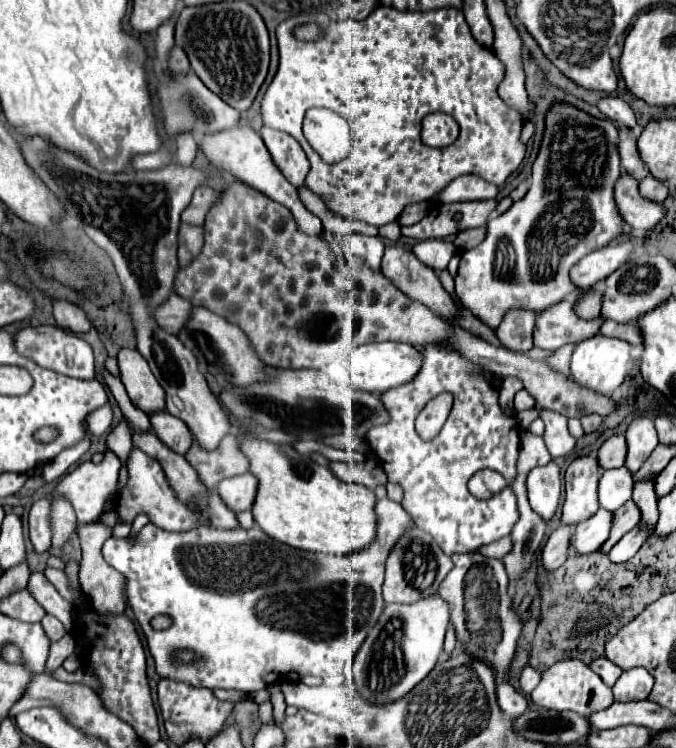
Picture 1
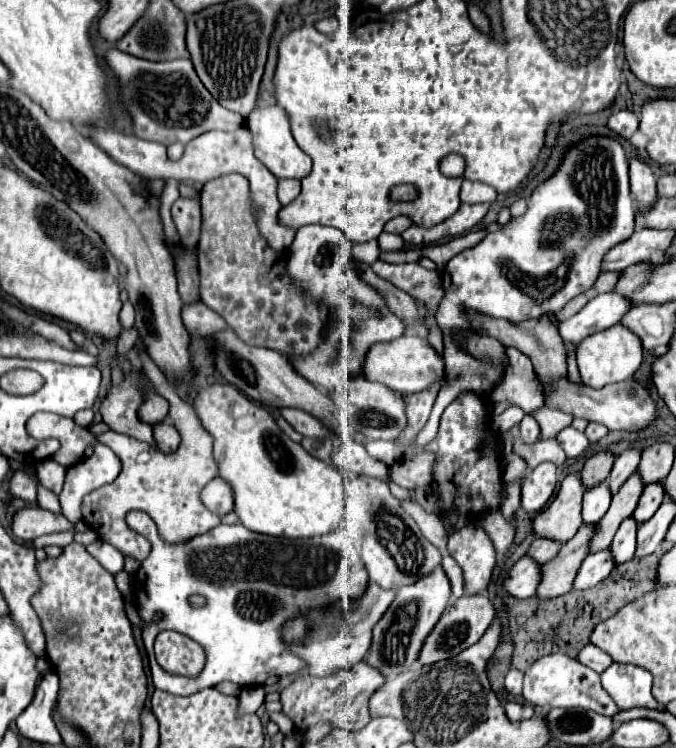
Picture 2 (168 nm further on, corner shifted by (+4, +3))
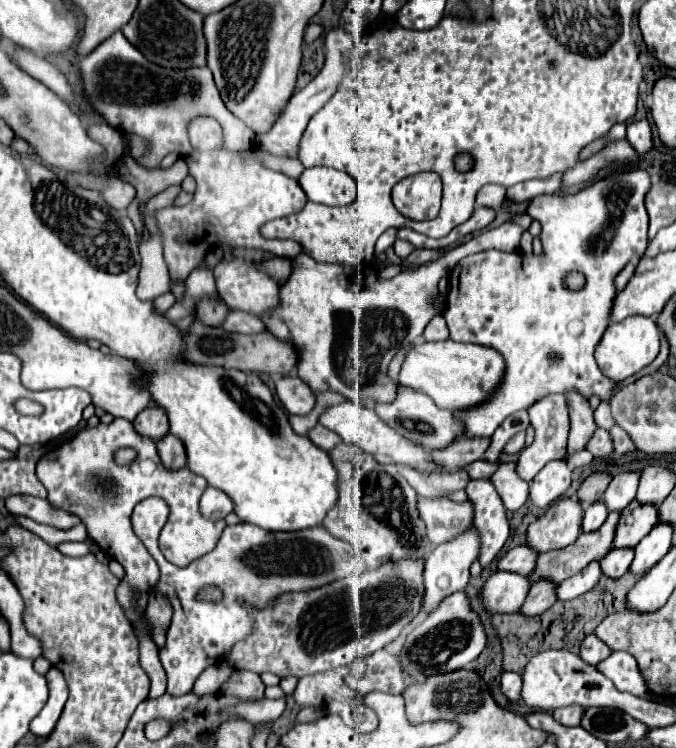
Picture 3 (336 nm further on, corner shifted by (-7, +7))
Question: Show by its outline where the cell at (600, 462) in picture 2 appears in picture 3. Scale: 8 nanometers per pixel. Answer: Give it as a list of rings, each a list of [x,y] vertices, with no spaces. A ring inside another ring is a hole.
[[[598,471],[598,473],[592,473],[590,477],[586,477],[584,483],[578,489],[580,501],[584,501],[584,503],[600,501],[608,483],[610,483],[610,479],[612,479],[612,475],[608,471]]]

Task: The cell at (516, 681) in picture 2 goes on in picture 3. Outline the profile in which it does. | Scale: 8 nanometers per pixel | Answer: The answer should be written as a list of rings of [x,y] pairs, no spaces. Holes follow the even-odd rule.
[[[504,673],[502,675],[502,691],[510,701],[518,701],[522,693],[522,675],[520,673]]]

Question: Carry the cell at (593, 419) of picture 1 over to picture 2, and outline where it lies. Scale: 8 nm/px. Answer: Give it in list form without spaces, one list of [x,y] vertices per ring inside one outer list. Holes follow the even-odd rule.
[[[589,423],[587,431],[585,431],[585,435],[589,437],[589,441],[591,441],[591,443],[601,441],[601,439],[603,439],[607,433],[609,433],[609,429],[607,429],[605,425],[599,425],[599,423]]]

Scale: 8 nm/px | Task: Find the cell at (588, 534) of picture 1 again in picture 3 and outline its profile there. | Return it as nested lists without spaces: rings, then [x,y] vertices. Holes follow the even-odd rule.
[[[530,545],[514,547],[498,561],[498,569],[514,571],[514,573],[520,573],[520,575],[530,575],[534,571],[534,567],[536,567],[538,555],[540,553]]]

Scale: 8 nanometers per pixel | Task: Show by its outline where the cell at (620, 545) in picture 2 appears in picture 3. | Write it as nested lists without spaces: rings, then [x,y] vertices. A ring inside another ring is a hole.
[[[620,547],[620,549],[612,549],[602,561],[602,573],[616,579],[620,575],[624,575],[630,569],[630,563],[634,559],[634,549],[632,547]]]

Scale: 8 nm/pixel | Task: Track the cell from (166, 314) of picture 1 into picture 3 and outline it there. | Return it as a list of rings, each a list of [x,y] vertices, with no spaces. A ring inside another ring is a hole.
[[[228,311],[226,319],[220,325],[224,331],[232,331],[232,333],[262,333],[266,331],[264,323],[260,319],[254,319],[248,313],[240,313],[240,311]]]

